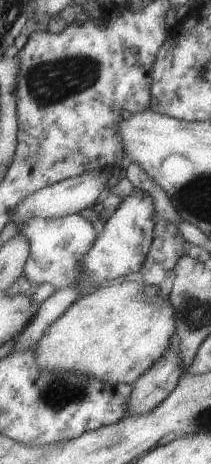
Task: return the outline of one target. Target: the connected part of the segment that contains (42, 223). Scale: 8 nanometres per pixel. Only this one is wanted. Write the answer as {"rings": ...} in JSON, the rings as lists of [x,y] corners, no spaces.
{"rings":[[[80,213],[65,217],[32,217],[21,224],[20,232],[29,244],[29,257],[23,274],[31,283],[40,286],[48,282],[57,290],[81,280],[81,261],[96,242],[97,233],[92,223]]]}

